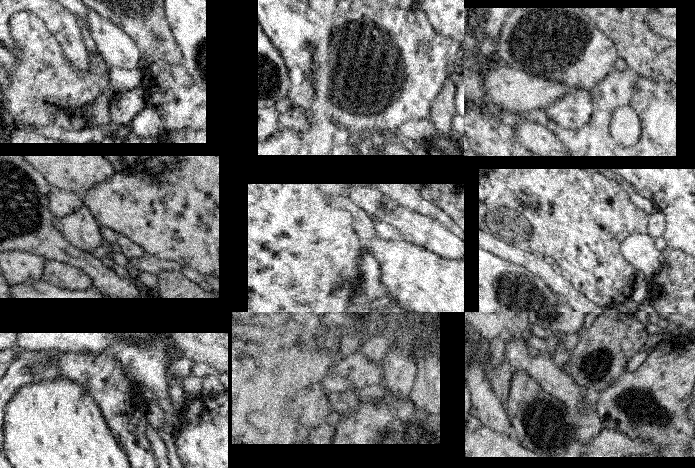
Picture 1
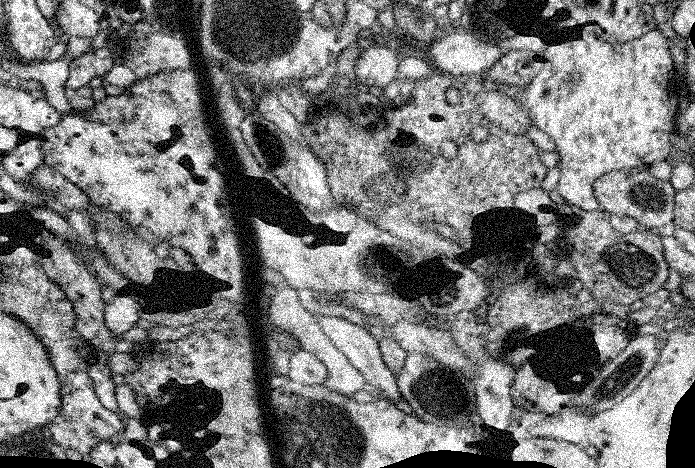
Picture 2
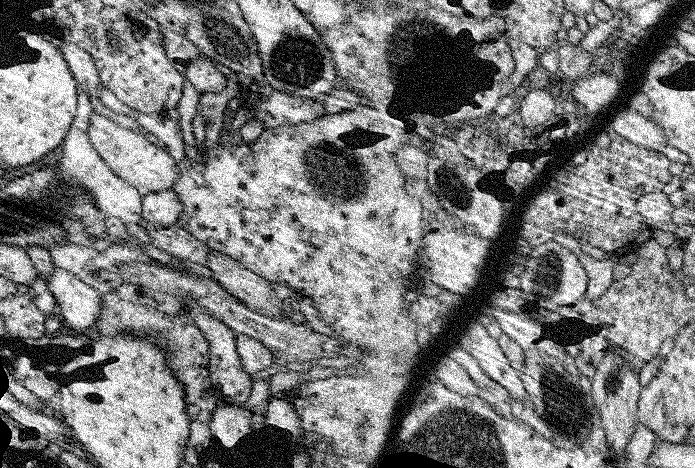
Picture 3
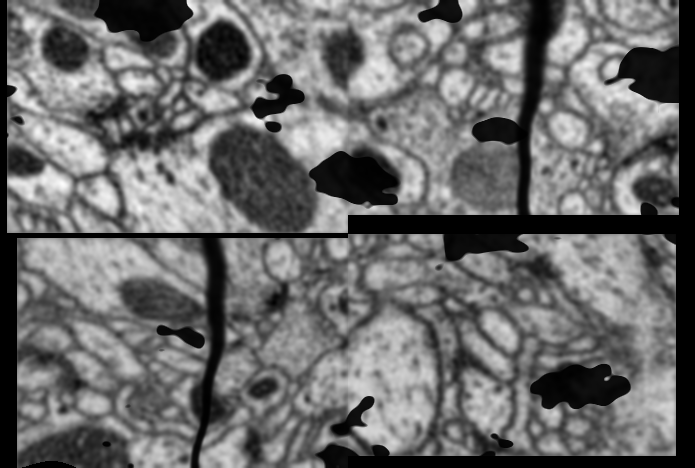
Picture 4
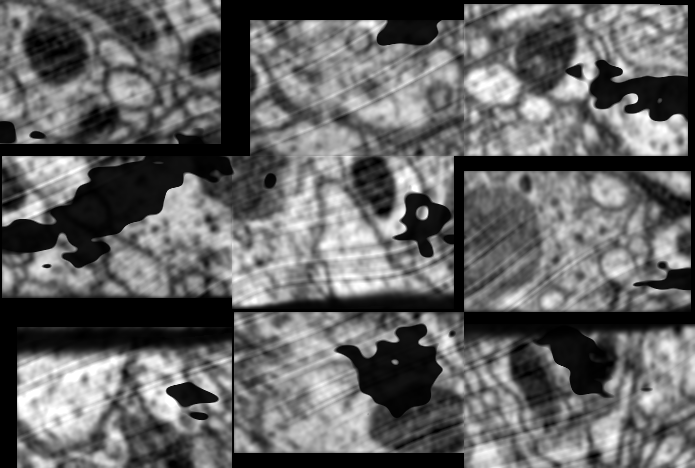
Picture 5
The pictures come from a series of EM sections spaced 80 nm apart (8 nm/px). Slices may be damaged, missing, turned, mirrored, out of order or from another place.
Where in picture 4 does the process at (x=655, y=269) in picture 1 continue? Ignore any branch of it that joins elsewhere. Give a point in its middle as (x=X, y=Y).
(x=282, y=261)

